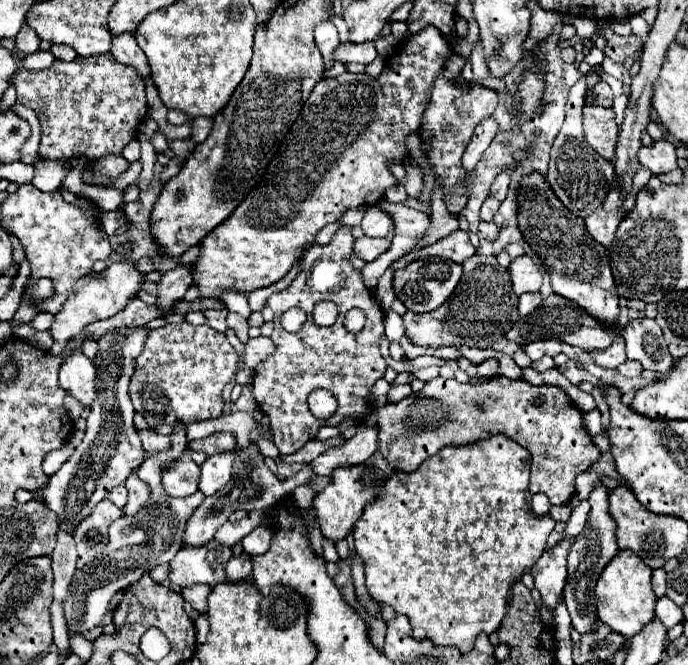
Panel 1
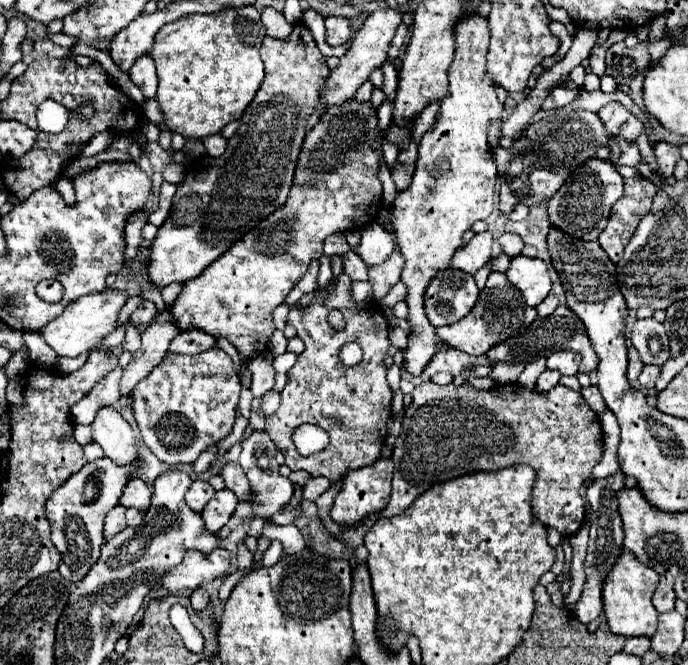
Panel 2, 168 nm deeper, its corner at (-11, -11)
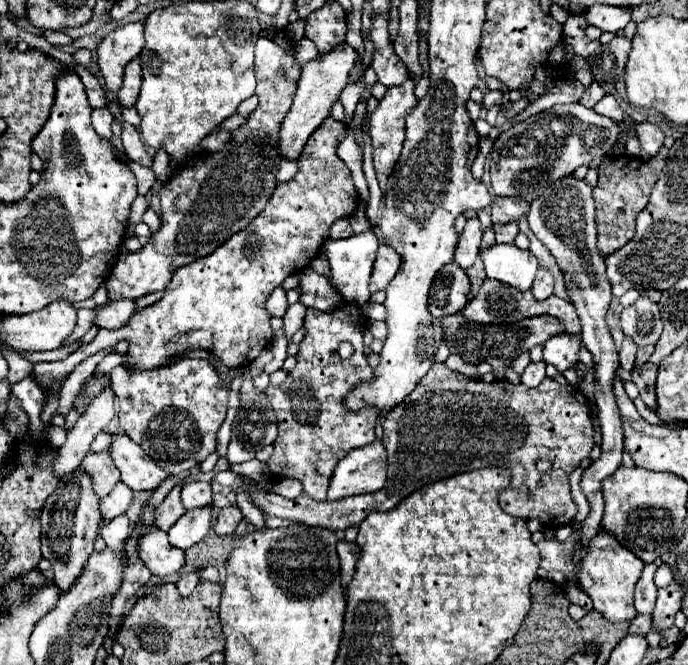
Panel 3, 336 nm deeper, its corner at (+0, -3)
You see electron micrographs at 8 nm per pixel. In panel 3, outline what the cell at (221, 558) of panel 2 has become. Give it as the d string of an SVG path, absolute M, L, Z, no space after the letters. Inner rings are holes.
M157 528L139 538L137 550L139 558L149 568L149 572L153 572L153 576L159 578L177 574L185 564L185 552L173 548L167 540L167 532Z

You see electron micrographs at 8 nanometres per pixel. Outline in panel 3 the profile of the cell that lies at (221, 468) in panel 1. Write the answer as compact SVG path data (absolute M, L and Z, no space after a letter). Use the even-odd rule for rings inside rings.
M211 506L203 510L187 510L167 532L169 542L181 550L187 550L197 544L203 536L207 536L211 528L211 510Z

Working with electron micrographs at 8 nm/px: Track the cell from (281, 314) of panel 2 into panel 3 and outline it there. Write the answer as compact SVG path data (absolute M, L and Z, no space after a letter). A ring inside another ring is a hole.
M282 286L275 288L265 305L272 317L282 318L288 309L286 290Z

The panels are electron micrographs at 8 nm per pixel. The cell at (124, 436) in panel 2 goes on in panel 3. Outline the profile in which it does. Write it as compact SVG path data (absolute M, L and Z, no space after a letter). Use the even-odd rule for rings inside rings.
M115 434L109 452L121 472L121 482L125 482L131 490L157 490L161 482L169 478L169 472L159 468L153 458L127 436Z

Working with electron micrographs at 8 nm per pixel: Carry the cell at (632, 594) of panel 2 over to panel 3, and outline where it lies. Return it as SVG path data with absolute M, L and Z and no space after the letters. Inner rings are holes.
M599 530L595 538L589 540L587 546L581 548L581 568L577 572L579 588L593 600L593 608L605 616L609 622L633 620L637 616L633 608L633 588L641 576L643 562L621 544L617 544L615 536L609 536L607 530Z

